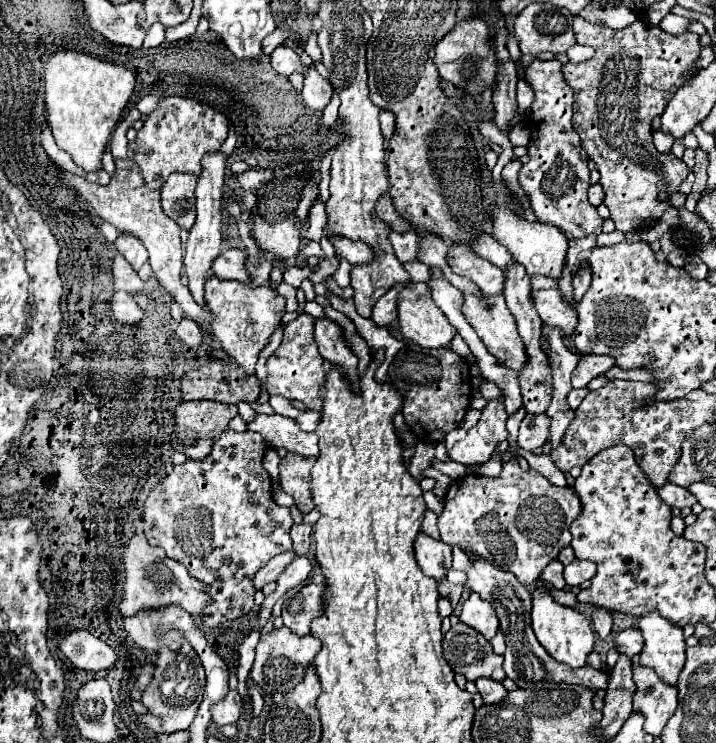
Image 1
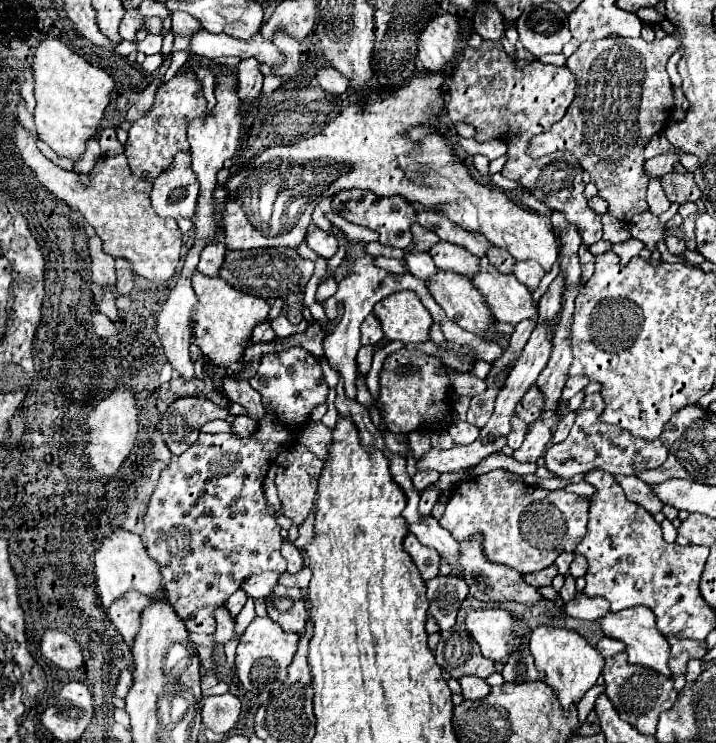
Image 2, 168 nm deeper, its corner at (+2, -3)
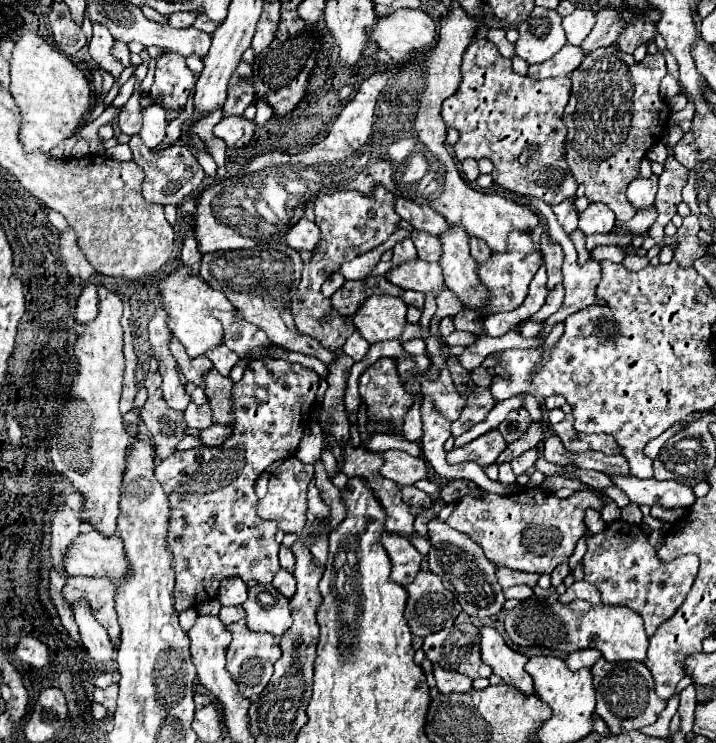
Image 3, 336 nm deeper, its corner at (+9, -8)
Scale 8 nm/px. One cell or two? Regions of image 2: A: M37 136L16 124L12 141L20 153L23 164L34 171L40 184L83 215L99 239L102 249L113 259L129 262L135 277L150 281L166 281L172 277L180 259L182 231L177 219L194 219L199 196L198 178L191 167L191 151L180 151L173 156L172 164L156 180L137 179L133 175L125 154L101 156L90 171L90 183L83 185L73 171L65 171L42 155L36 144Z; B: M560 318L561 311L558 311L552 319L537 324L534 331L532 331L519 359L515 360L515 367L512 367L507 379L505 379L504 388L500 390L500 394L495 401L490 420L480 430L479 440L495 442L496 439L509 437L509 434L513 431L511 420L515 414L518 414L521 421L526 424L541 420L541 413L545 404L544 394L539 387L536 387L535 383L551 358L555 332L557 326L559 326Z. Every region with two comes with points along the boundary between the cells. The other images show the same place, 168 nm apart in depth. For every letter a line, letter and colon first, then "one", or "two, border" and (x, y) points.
A: two, border (152, 181), (149, 198), (153, 210), (161, 216), (170, 217), (175, 220)
B: two, border (534, 383), (518, 401), (514, 408), (515, 413)

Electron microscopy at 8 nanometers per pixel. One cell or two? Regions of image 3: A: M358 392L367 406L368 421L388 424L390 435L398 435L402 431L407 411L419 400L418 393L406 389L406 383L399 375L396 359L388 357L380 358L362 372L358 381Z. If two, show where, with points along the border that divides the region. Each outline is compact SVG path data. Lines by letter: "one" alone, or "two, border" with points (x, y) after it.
A: one

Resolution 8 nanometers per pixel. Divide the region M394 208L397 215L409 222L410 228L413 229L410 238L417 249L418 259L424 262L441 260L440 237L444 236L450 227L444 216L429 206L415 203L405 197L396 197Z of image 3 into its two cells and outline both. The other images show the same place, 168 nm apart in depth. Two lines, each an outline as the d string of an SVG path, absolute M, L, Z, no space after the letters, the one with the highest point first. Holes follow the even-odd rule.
M396 197L394 208L397 215L409 222L410 228L414 230L427 232L438 237L444 236L445 232L449 230L450 224L445 221L444 216L429 206L415 203L405 197Z
M413 229L410 238L415 244L419 260L424 262L438 262L441 260L442 242L440 237Z

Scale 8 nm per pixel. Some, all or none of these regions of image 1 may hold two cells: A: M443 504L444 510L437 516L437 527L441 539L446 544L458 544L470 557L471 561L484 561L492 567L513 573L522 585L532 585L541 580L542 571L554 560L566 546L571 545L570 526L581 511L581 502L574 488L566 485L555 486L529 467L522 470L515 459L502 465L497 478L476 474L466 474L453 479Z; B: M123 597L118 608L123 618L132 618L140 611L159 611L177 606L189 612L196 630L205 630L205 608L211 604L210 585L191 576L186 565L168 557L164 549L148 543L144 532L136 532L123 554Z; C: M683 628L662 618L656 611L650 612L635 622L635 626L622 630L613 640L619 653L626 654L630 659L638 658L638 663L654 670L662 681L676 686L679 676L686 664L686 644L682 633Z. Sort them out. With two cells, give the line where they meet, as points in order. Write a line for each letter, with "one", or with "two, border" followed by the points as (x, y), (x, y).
A: one
B: one
C: two, border (634, 626), (641, 632), (644, 640), (638, 657)

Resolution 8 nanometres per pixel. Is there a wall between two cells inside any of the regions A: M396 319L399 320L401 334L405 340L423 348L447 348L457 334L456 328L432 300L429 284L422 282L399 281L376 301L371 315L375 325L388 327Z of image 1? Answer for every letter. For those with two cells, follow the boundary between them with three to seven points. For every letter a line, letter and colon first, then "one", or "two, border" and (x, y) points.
A: two, border (411, 282), (397, 295), (397, 319)

